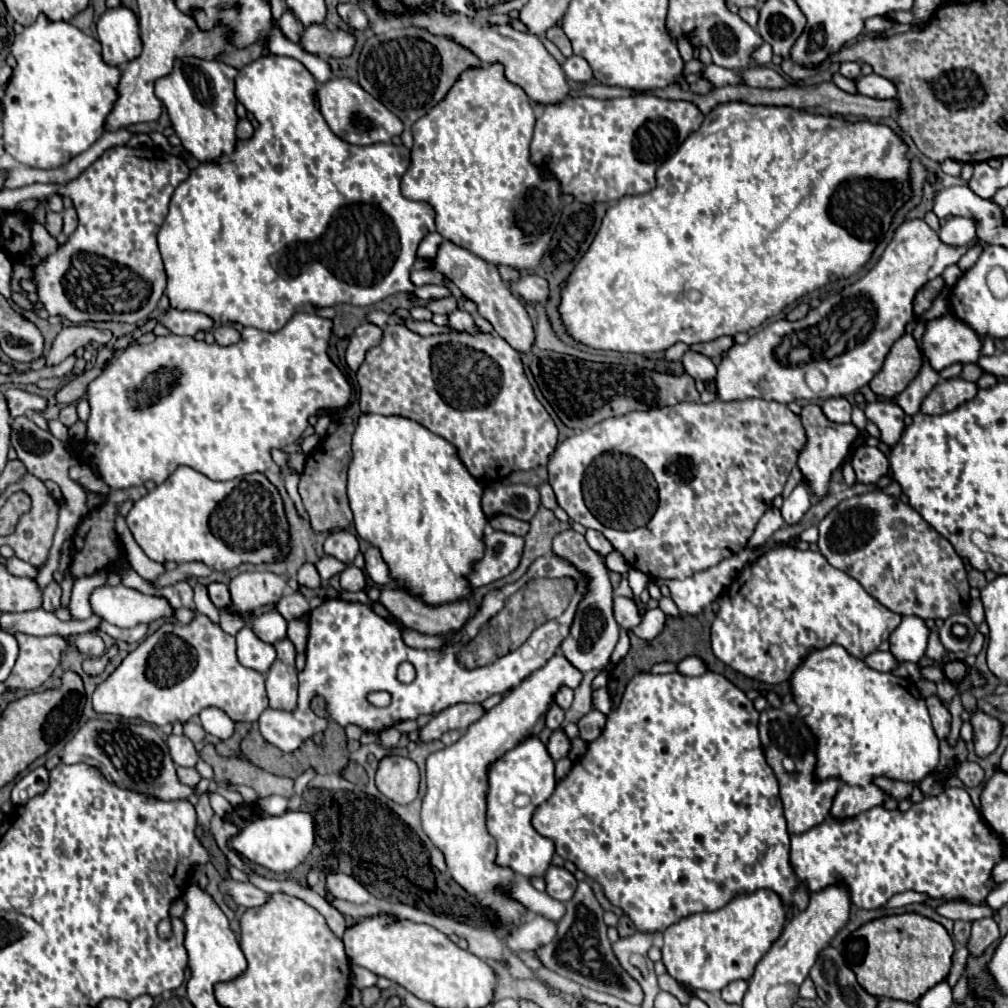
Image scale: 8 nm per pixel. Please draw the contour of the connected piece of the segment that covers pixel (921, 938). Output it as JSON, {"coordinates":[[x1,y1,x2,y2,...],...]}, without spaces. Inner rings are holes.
{"coordinates":[[916,913,870,921,856,929,844,943,846,963,868,993,908,1003,916,1003,930,987,946,981,952,967,952,955,954,941,948,931,940,923]]}

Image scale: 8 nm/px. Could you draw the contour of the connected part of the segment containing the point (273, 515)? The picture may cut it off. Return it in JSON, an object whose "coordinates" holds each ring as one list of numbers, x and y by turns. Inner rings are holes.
{"coordinates":[[178,467,162,485,154,487,146,497,142,497,140,501,132,505,126,517,126,523,136,543,142,547,142,551,152,561,158,561,158,563,202,561,212,569,228,571,242,563,254,563,254,565,270,563,278,555,284,555,288,551,288,545,286,545,288,525,282,511,282,499,276,487,262,473,238,477,232,481,212,481,190,467]]}

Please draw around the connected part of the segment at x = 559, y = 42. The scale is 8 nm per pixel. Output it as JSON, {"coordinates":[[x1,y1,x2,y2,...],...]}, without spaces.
{"coordinates":[[554,25,554,27,550,27,548,31,546,31,546,37,566,55,566,57,570,57,572,55,572,45,570,45,570,41,568,41,568,37,566,37,566,33,558,27,558,25]]}

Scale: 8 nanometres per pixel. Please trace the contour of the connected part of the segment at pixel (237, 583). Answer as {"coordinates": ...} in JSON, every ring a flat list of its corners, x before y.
{"coordinates":[[246,571,236,575,228,587,232,603,238,609,248,611,264,605,274,605,284,595,286,579,270,571]]}

